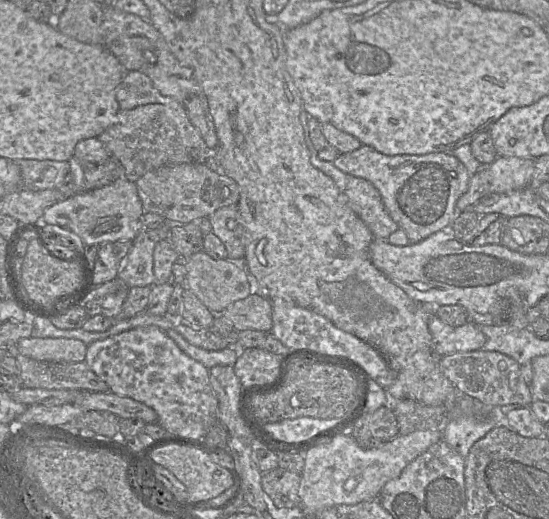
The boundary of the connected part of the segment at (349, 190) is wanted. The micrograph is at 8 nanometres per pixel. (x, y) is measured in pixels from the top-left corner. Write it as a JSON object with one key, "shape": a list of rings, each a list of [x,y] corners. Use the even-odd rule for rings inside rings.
{"shape":[[[302,109],[300,114],[300,122],[304,131],[304,139],[310,154],[310,161],[313,166],[319,169],[321,172],[329,176],[338,187],[339,191],[345,197],[349,207],[356,213],[356,215],[366,224],[366,226],[371,231],[374,239],[384,239],[387,240],[388,237],[397,229],[399,229],[398,224],[390,217],[387,212],[381,195],[379,191],[374,187],[369,181],[352,176],[350,174],[344,173],[339,170],[332,162],[324,161],[319,158],[318,152],[315,149],[313,142],[310,137],[308,118],[310,116]]]}

